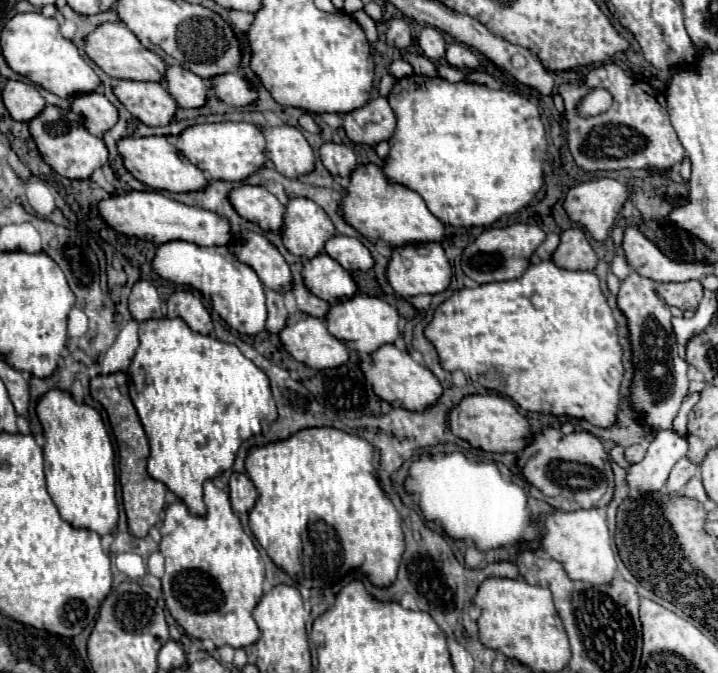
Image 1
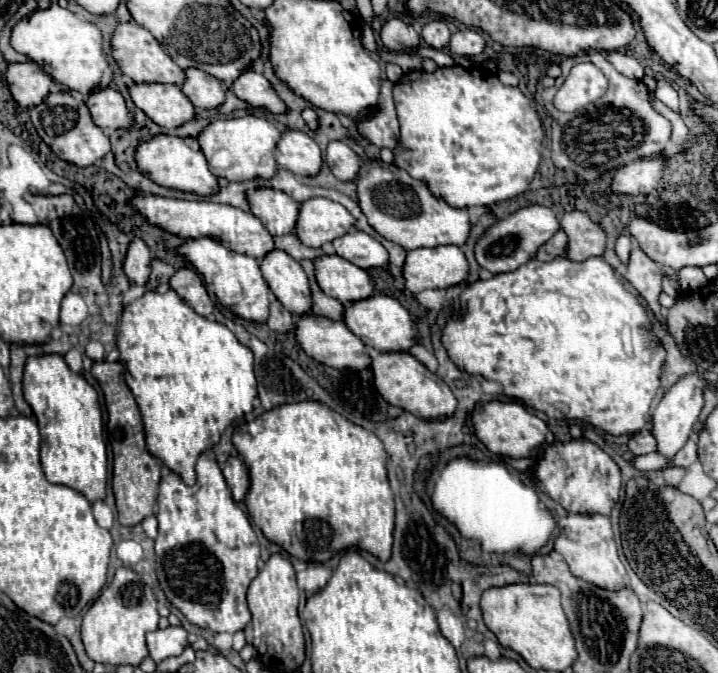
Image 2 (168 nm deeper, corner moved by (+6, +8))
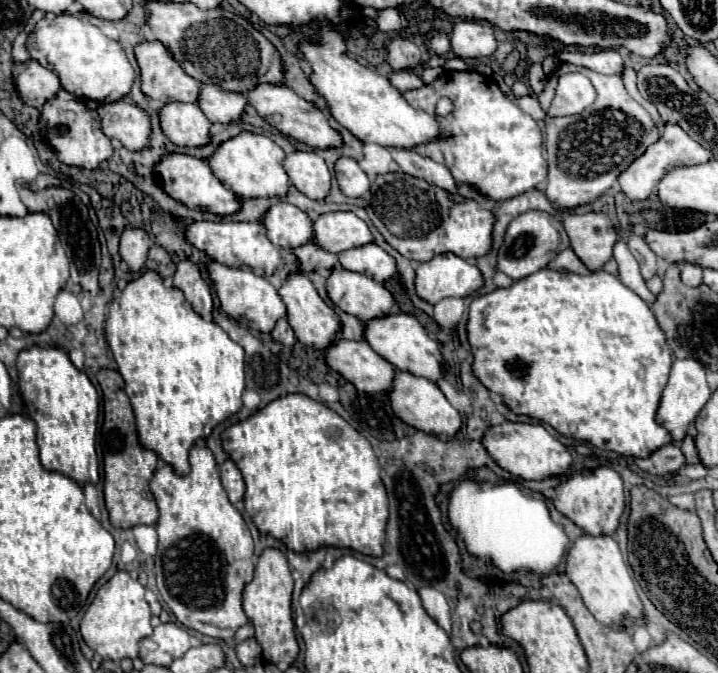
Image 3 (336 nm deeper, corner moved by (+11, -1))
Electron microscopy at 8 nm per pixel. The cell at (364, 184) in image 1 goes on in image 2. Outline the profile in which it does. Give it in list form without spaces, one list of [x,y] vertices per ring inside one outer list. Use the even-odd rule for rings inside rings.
[[[370,160],[362,166],[356,184],[362,212],[368,216],[370,226],[386,240],[392,240],[406,250],[434,248],[440,244],[466,244],[472,230],[468,210],[448,206],[442,198],[436,198],[424,182],[412,178],[406,170],[394,164],[384,164],[382,160]]]

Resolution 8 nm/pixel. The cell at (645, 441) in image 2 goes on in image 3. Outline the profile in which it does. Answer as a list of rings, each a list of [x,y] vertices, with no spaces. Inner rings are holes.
[[[663,445],[659,449],[655,449],[649,457],[637,457],[635,459],[637,467],[641,467],[643,471],[649,471],[653,475],[659,475],[659,477],[667,477],[671,473],[675,473],[679,467],[685,465],[685,459],[683,459],[683,453],[679,449],[679,445]]]

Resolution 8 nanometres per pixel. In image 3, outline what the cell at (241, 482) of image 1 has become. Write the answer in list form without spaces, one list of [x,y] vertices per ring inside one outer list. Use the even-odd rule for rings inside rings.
[[[227,459],[219,471],[221,471],[221,481],[229,495],[229,501],[235,505],[237,501],[243,499],[243,493],[245,493],[245,483],[243,483],[241,471],[237,469],[237,465],[231,459]]]

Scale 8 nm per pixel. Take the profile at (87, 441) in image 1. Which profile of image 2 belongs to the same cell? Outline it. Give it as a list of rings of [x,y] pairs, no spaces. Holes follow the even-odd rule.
[[[60,354],[28,358],[22,386],[24,398],[32,406],[40,426],[40,460],[46,478],[52,484],[64,484],[82,492],[90,502],[102,500],[106,494],[108,458],[102,440],[102,412],[94,386],[82,374],[72,372]]]

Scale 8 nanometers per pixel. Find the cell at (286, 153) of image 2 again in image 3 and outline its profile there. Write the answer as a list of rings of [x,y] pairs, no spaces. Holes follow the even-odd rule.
[[[293,151],[283,159],[291,183],[309,199],[325,199],[331,185],[331,173],[325,161],[313,151]]]

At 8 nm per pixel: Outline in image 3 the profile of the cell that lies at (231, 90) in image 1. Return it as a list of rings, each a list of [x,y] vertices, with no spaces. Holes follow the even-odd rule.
[[[261,83],[255,89],[251,89],[249,93],[245,93],[245,99],[247,99],[249,105],[253,105],[257,109],[259,117],[269,121],[269,125],[277,127],[283,135],[287,135],[295,141],[303,141],[303,143],[307,143],[309,147],[315,147],[315,149],[327,149],[327,147],[339,147],[341,145],[341,135],[335,129],[329,127],[325,115],[315,105],[297,97],[285,85]]]

